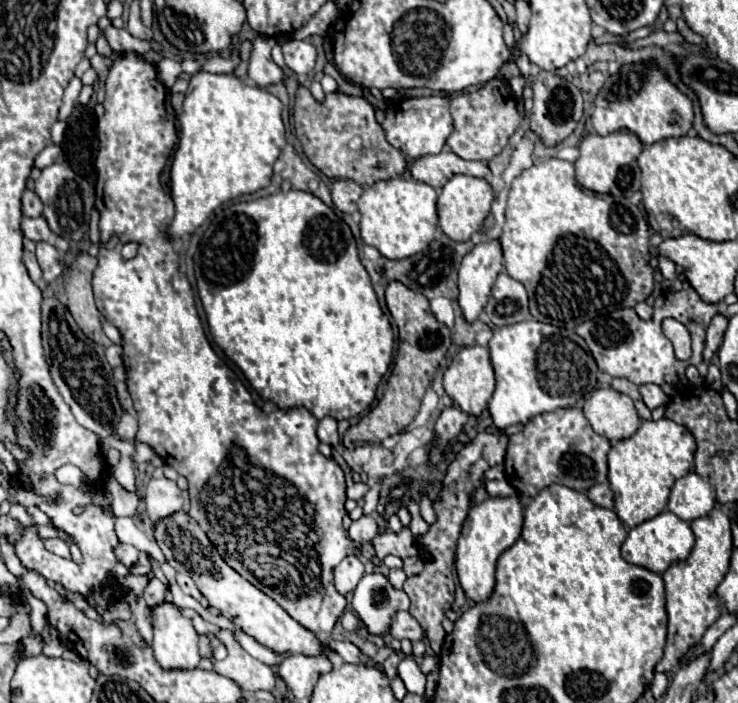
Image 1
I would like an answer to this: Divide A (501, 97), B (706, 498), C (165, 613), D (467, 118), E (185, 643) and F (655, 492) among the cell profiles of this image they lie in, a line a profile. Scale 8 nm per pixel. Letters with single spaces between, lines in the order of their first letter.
A D
B
C E
F

